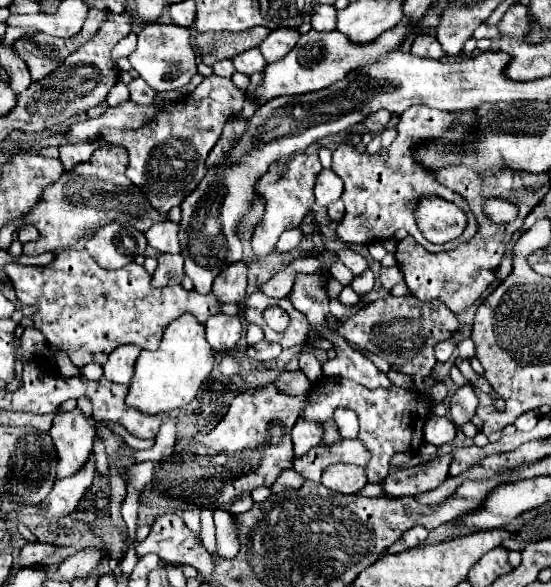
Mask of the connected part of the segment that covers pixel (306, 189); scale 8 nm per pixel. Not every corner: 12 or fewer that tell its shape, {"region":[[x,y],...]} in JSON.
{"region":[[318,145],[270,167],[256,183],[266,197],[252,249],[264,259],[314,205]]}

